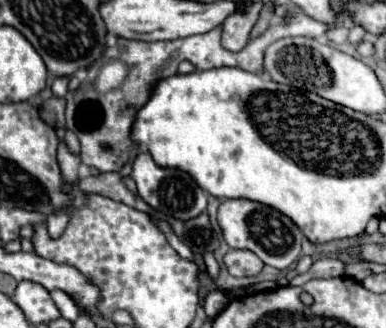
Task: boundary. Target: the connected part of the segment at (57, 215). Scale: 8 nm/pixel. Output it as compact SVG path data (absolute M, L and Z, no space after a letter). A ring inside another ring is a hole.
M67 209L53 211L53 213L47 217L49 235L51 235L51 237L59 237L59 235L63 233L63 229L67 227L67 223L69 223L69 213L67 213Z

